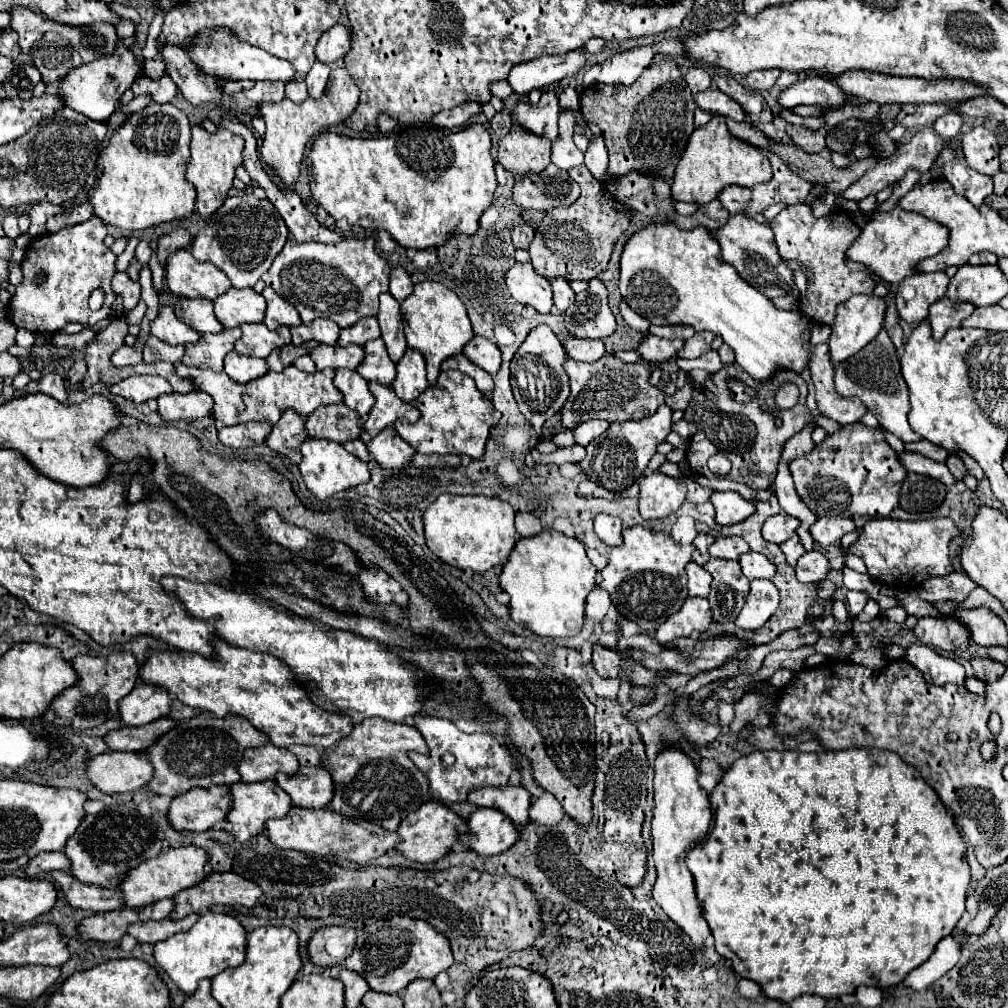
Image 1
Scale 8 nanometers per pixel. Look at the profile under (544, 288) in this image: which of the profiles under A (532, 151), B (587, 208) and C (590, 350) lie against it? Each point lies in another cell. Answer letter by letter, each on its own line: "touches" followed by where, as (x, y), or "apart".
A: apart
B: touches (537, 272)
C: apart

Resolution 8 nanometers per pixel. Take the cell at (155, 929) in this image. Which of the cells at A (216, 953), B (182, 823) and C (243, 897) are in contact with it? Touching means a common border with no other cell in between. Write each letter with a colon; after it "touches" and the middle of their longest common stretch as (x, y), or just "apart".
A: touches (178, 932)
B: apart
C: touches (184, 917)

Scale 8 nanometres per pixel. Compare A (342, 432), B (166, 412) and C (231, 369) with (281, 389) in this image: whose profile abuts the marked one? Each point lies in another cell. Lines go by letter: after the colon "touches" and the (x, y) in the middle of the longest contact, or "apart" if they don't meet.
A: touches (321, 406)
B: touches (210, 396)
C: touches (245, 382)

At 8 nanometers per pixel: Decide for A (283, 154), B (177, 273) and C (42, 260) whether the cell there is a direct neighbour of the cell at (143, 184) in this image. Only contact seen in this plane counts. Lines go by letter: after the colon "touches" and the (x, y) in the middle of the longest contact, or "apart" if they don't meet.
A: apart
B: apart
C: touches (100, 218)

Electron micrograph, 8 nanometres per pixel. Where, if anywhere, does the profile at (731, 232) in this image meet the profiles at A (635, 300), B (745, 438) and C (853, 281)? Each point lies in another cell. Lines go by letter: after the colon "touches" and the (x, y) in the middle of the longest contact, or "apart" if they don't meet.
A: touches (736, 270)
B: apart
C: touches (775, 241)

